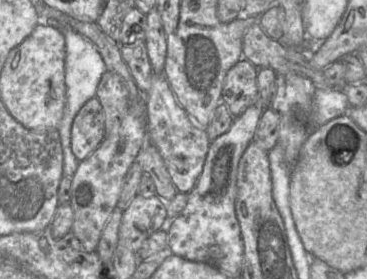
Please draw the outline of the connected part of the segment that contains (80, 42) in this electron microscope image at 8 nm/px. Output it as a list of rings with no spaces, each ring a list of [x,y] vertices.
[[[41,20],[57,28],[65,37],[65,86],[66,103],[63,117],[58,125],[58,132],[63,152],[63,175],[72,178],[76,172],[79,161],[71,149],[71,127],[73,120],[82,106],[94,96],[96,97],[97,86],[103,73],[107,70],[103,58],[96,46],[88,39],[74,31],[67,23],[67,20]]]

